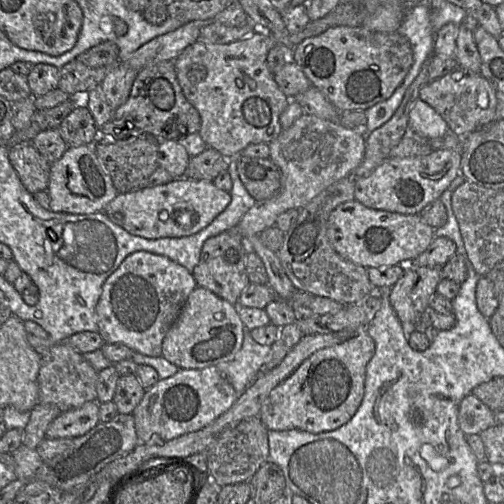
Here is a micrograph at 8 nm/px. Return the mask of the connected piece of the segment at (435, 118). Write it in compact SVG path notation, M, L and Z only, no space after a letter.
M418 99L409 112L409 128L420 138L441 138L449 131L445 120L426 102Z

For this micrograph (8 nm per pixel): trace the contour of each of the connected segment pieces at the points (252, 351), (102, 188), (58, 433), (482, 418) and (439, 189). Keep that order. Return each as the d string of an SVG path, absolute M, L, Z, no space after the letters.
M245 327L244 339L240 351L234 359L217 365L240 396L260 376L261 367L271 359L271 346L254 341L250 330Z
M94 144L68 148L59 160L51 164L47 192L51 199L51 211L70 214L103 211L105 206L119 194L96 155Z
M85 402L78 408L61 412L46 429L48 438L75 438L94 428L99 420L99 403Z
M471 393L459 405L458 423L465 435L479 434L496 424L494 412Z
M438 149L423 156L388 157L371 173L356 180L354 200L376 210L419 214L428 203L439 199L460 174L460 164L460 149Z

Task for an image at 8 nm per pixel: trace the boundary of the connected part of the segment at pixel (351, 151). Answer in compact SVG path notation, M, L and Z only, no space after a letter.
M304 113L268 145L269 158L283 174L283 187L276 196L257 202L244 214L236 230L245 240L274 226L284 211L304 207L328 186L358 167L364 158L365 136L358 129L347 127L339 121Z

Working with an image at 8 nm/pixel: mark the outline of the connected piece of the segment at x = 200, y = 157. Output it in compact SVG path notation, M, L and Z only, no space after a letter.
M206 148L200 154L190 157L185 177L213 181L218 174L227 171L228 160L217 150Z

